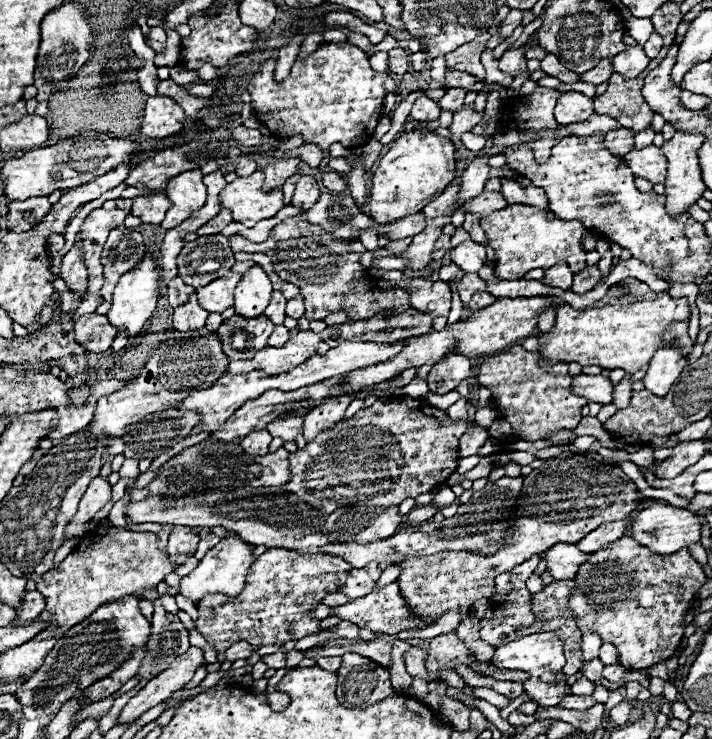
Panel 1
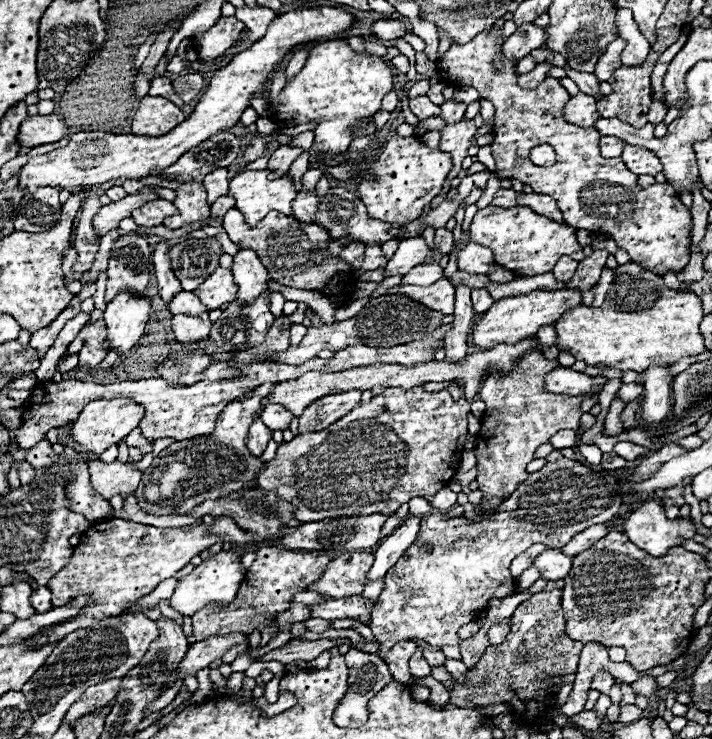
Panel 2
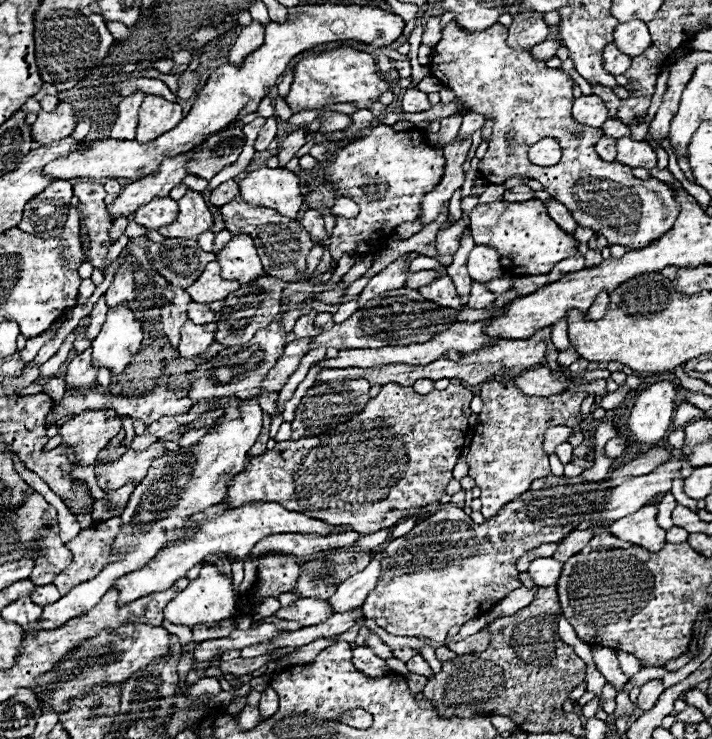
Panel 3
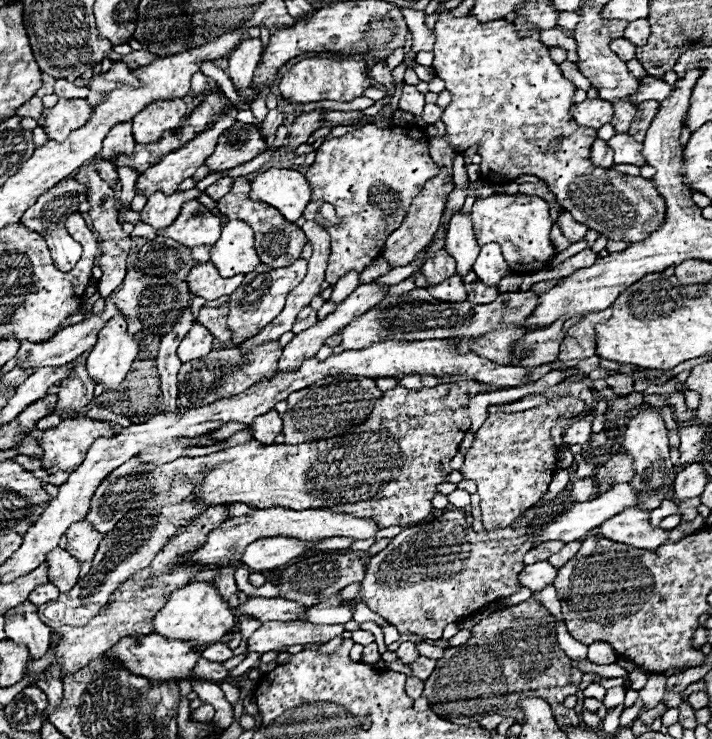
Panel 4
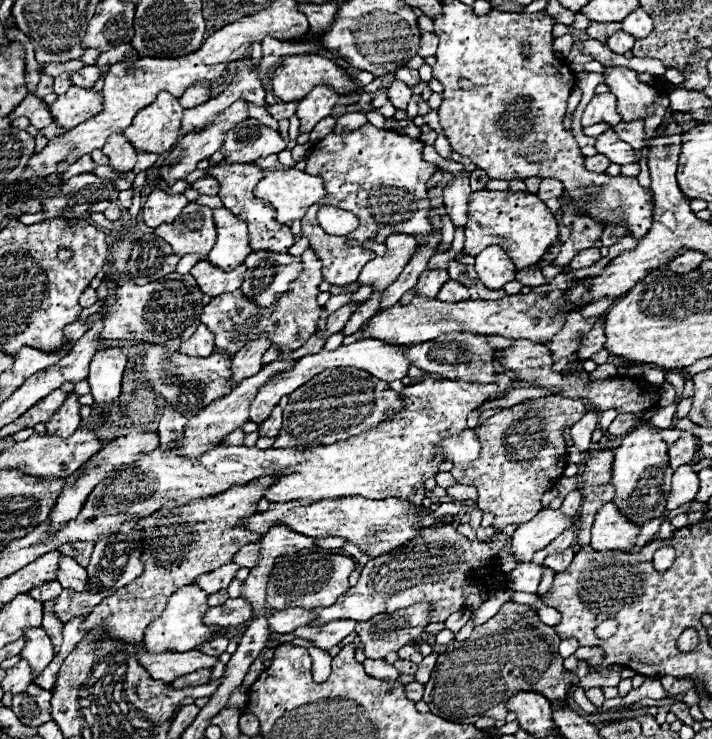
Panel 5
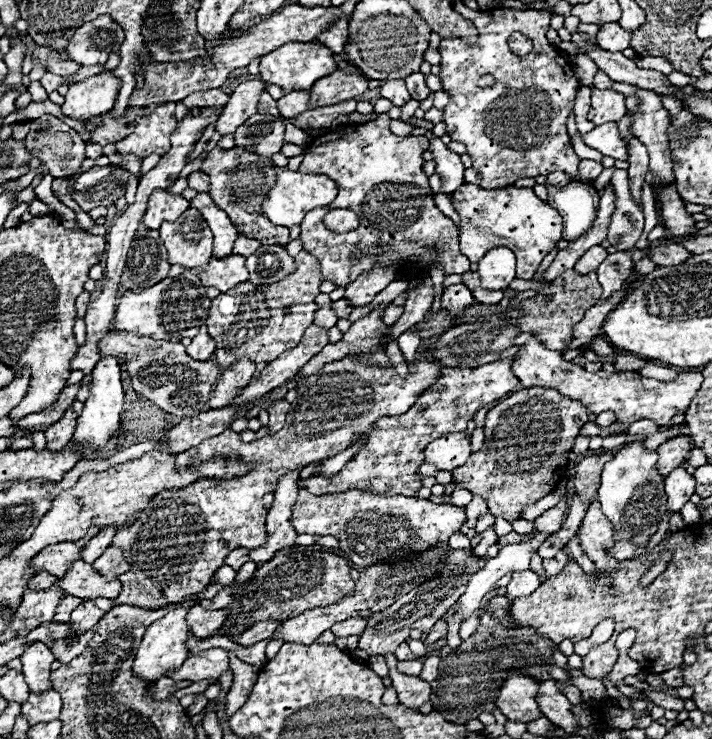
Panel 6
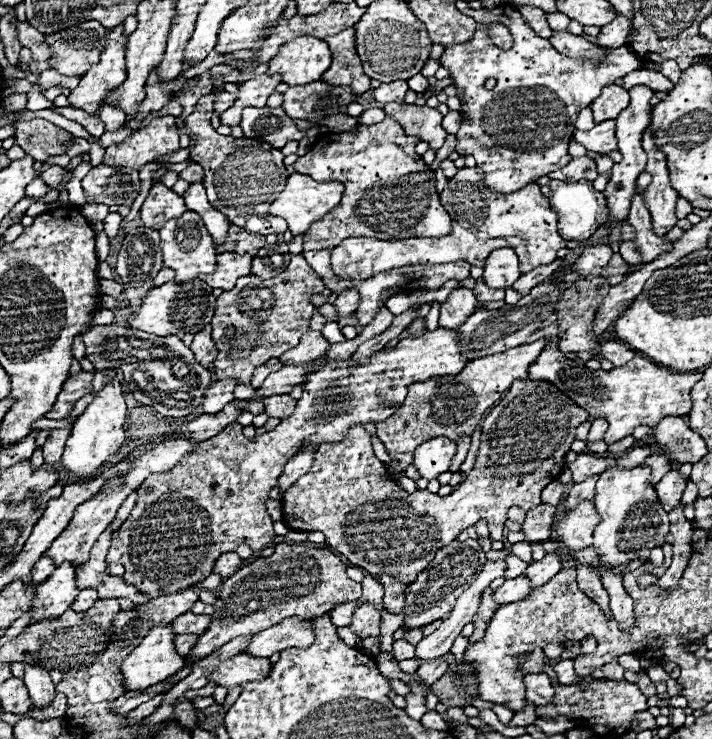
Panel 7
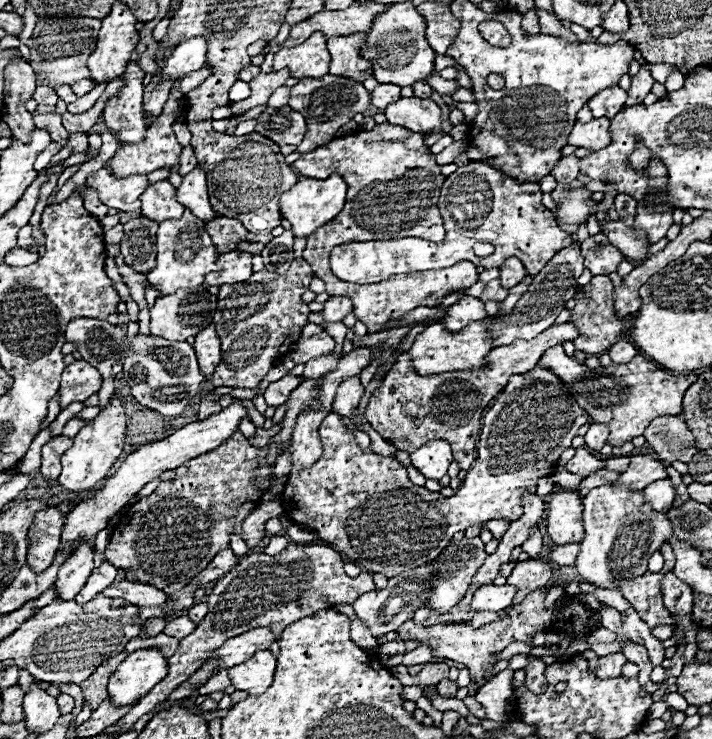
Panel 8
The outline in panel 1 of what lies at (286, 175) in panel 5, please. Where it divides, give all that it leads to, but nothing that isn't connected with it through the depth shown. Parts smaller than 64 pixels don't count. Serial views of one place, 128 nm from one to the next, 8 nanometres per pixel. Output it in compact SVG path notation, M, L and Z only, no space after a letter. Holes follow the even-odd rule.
M256 170L248 178L236 178L232 184L220 192L220 206L232 212L236 222L252 228L264 218L274 218L280 208L284 208L282 192L262 192L264 172Z

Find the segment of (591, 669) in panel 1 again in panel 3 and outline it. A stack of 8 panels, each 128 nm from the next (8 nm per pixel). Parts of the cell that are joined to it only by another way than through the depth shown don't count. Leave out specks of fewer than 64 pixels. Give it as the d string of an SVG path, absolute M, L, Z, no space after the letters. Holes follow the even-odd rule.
M606 684L602 688L600 704L602 704L602 708L604 708L606 714L614 714L614 708L616 708L616 688L612 684Z

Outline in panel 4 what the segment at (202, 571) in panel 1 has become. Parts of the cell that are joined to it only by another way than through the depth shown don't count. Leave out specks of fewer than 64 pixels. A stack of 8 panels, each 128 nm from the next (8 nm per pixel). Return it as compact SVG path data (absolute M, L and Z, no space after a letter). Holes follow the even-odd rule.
M192 582L184 588L172 592L165 606L154 618L154 632L166 638L176 640L194 640L196 644L214 644L220 642L236 624L236 618L228 602L218 594L216 584L210 582Z

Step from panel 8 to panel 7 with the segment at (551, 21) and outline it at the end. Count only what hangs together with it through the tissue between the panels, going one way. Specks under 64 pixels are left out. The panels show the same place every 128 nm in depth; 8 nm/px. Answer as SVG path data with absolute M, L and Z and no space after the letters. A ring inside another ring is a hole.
M554 32L550 42L554 48L558 48L558 52L566 56L582 56L586 60L602 60L602 56L606 56L606 48L600 48L598 44L592 44L582 36L574 36L570 32Z

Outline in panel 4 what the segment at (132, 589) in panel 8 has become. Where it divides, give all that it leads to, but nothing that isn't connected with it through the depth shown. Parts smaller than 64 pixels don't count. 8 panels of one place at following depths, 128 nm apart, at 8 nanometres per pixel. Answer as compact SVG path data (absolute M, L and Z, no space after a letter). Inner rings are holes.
M54 548L52 552L48 552L46 564L48 564L48 580L56 584L60 592L70 590L78 582L80 566L64 548Z

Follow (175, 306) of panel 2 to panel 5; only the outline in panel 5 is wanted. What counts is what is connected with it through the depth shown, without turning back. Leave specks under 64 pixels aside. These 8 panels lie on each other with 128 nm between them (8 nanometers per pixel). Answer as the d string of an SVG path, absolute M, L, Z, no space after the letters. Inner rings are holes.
M308 248L302 254L302 264L304 264L302 274L298 276L298 280L290 284L292 288L278 298L278 308L260 310L246 296L242 296L240 290L212 298L212 302L202 308L200 322L206 324L216 334L216 348L226 354L234 354L244 344L248 344L248 340L254 340L260 334L268 334L272 344L278 344L284 354L292 352L294 348L300 348L308 340L308 336L314 334L322 310L322 306L318 306L316 302L318 286L322 282L322 262L316 258L312 248Z

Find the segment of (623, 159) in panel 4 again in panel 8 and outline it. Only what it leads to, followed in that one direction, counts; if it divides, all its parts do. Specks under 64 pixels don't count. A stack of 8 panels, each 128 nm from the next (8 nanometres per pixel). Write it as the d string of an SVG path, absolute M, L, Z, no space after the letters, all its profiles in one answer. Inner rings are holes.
M592 120L588 124L576 122L568 136L568 144L588 150L606 148L610 144L610 120Z

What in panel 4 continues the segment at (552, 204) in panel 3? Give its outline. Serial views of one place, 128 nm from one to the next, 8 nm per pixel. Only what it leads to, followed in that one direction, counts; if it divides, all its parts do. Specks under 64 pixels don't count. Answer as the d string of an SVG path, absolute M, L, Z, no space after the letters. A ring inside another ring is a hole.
M560 212L560 216L558 216L556 222L558 222L562 234L564 234L566 238L570 238L572 242L582 240L584 234L588 232L588 228L586 228L584 224L576 224L576 220L570 216L570 212Z

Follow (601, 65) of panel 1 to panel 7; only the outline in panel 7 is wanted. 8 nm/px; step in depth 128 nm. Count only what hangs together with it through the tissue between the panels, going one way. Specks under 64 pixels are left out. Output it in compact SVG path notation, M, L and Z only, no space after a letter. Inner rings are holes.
M618 14L614 22L610 22L608 26L602 26L596 44L604 46L604 48L620 48L622 44L626 44L626 36L630 34L630 26L632 26L632 22Z

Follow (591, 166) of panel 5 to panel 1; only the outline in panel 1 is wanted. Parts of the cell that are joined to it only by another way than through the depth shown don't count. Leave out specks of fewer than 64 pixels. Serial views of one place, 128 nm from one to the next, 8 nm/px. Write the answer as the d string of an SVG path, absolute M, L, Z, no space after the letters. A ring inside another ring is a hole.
M614 128L604 136L604 146L618 158L626 156L626 152L630 152L630 148L634 148L634 132L630 128Z

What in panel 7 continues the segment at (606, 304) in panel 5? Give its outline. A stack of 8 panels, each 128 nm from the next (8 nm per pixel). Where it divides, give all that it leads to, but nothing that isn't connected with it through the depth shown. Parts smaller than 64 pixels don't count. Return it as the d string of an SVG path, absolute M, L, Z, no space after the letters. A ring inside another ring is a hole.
M616 252L616 254L610 258L610 262L602 268L600 276L606 278L606 282L610 282L610 286L614 286L614 284L620 284L628 272L630 272L630 266L628 266L628 264L622 260L622 256Z

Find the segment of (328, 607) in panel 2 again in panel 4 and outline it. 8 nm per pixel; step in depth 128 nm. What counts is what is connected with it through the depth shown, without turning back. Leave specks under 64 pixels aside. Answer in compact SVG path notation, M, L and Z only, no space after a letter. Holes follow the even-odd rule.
M248 598L246 604L238 606L238 612L254 616L260 622L294 620L302 616L302 612L306 612L306 606L294 604L292 600L282 600L282 598Z

